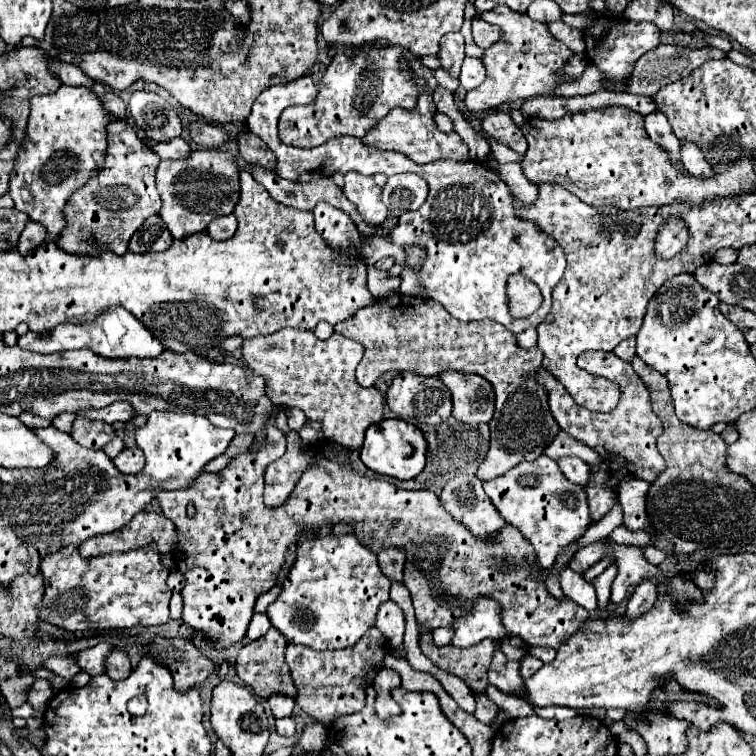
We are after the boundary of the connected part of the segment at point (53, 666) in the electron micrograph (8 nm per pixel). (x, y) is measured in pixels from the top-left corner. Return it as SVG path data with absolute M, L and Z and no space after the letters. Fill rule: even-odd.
M48 657L42 663L42 667L54 671L56 675L60 675L60 677L64 677L68 681L80 671L80 667L76 667L76 661L72 657Z

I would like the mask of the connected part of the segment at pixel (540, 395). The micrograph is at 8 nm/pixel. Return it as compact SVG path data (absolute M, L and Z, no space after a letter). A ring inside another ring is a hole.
M396 291L388 297L376 299L368 307L358 309L350 319L334 325L334 331L364 345L366 353L362 363L356 369L356 379L364 387L374 385L374 381L386 371L416 371L420 375L440 375L448 369L456 369L462 373L480 373L484 379L492 383L496 393L496 411L490 421L490 449L476 471L480 481L488 481L492 477L504 475L510 467L518 465L520 461L538 459L540 455L544 455L544 449L560 433L560 427L550 413L548 391L540 383L536 383L538 381L536 371L542 363L542 353L536 347L522 349L516 343L516 337L504 325L492 319L458 321L440 303L432 299L424 301L422 297L408 297Z

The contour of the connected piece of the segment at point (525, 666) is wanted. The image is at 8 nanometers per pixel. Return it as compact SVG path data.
M536 657L522 659L522 663L520 663L520 675L522 675L522 679L530 679L542 665L544 663L540 659L536 659Z

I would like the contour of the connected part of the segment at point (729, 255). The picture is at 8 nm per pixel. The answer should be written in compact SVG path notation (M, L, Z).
M732 247L722 248L716 251L714 255L714 261L722 265L728 265L735 263L737 260L738 251Z

